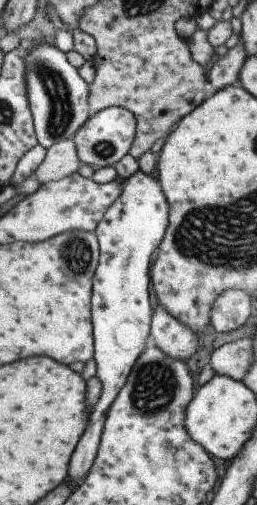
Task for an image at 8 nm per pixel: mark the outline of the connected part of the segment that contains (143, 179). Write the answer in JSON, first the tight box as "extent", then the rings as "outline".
{"extent":[67,169,168,487],"outline":[[[139,169],[122,182],[119,196],[107,207],[101,220],[97,223],[94,233],[98,242],[98,263],[93,275],[93,290],[90,296],[90,321],[93,324],[94,355],[96,364],[96,379],[102,386],[101,394],[92,406],[88,416],[88,428],[83,437],[76,444],[75,453],[71,456],[71,463],[68,467],[67,480],[75,487],[85,478],[89,467],[93,462],[98,449],[102,424],[107,412],[107,407],[115,398],[119,389],[126,381],[127,375],[131,372],[137,357],[142,353],[149,339],[148,332],[150,318],[152,315],[151,304],[149,304],[149,269],[151,254],[161,242],[165,226],[167,226],[168,202],[161,190],[156,177],[143,174]]]}

